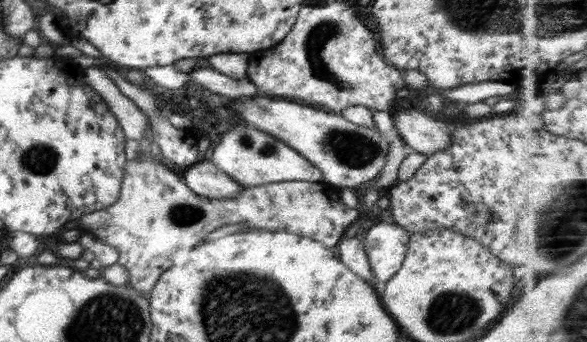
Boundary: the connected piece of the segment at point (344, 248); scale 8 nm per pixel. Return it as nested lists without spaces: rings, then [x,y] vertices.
[[[342,236],[339,243],[337,243],[335,251],[338,254],[339,261],[346,265],[350,271],[372,284],[378,293],[384,291],[384,285],[377,284],[376,277],[374,277],[372,269],[370,269],[364,245],[359,239],[356,239],[356,236]]]

